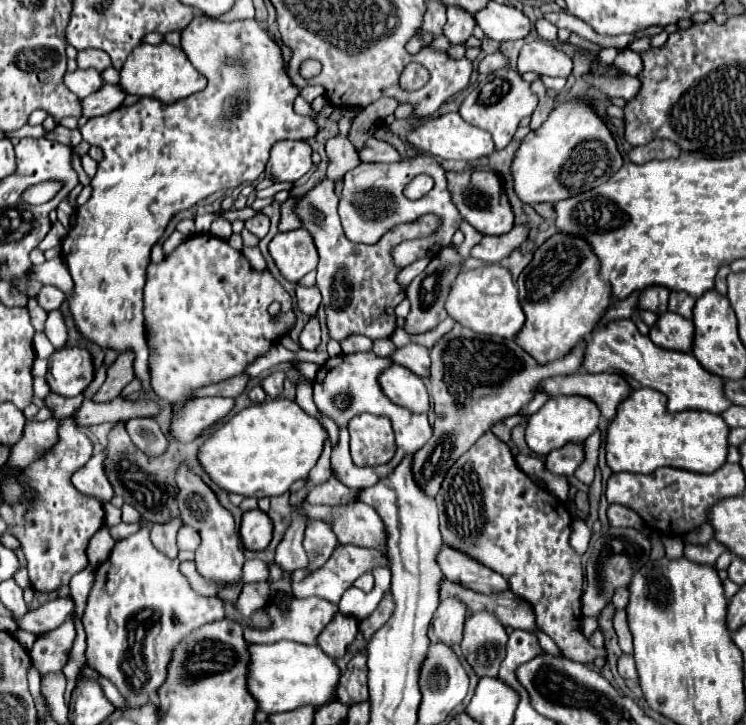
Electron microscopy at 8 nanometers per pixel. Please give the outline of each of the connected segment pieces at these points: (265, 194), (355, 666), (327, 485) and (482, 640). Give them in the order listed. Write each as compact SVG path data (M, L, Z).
M275 182L272 186L263 189L263 190L257 190L256 195L257 198L268 198L273 197L277 192L282 190L290 191L293 187L292 183L288 182Z
M360 650L348 662L346 672L340 678L338 700L342 704L356 704L368 700L368 668L366 668L366 650Z
M330 476L330 480L326 480L320 486L310 488L306 500L310 500L310 504L351 504L358 501L360 490L346 488L336 476Z
M476 612L466 618L464 640L460 648L478 678L498 676L500 662L506 654L506 640L508 634L496 616L488 612Z

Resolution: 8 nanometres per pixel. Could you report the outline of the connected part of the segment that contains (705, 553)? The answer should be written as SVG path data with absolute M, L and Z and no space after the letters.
M714 538L704 546L684 543L684 555L694 562L715 565L717 558L726 552L726 547L716 542Z

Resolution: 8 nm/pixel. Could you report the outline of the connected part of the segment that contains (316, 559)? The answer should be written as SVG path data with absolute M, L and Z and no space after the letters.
M312 522L312 524L308 524L308 528L304 532L302 544L304 544L304 550L308 554L309 565L306 569L298 569L292 573L293 582L301 581L310 572L320 568L322 564L326 564L326 560L330 558L330 554L338 546L338 540L336 540L336 536L334 536L334 532L330 530L328 524Z

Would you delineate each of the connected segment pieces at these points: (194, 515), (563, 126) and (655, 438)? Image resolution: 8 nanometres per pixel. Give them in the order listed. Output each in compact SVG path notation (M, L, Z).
M186 466L178 470L176 484L178 484L178 506L182 512L182 522L196 528L202 536L202 544L196 550L196 570L200 572L200 576L216 584L242 582L242 566L246 558L240 548L238 534L236 534L230 512L218 502L216 494L200 480L200 476L192 474Z
M568 100L550 112L548 120L534 132L530 132L520 148L514 154L510 172L514 178L514 192L524 204L556 204L558 200L566 200L570 196L578 196L590 188L604 184L620 166L624 164L620 152L616 150L616 142L606 128L606 124L596 116L596 112L582 100Z
M640 388L630 392L616 408L616 416L606 430L606 462L612 472L650 474L656 468L672 466L710 474L726 462L728 432L730 428L726 428L722 416L702 410L670 414L666 410L666 396L652 388Z

